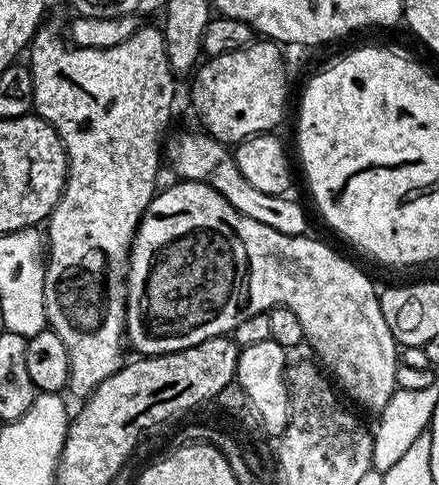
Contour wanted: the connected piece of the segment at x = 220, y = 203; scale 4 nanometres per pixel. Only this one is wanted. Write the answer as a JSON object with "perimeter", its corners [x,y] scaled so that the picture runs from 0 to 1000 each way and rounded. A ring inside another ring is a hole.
{"perimeter":[[[403,373],[401,384],[385,392],[367,392],[346,410],[346,419],[328,431],[319,447],[319,464],[310,470],[310,487],[296,509],[292,536],[292,563],[287,567],[287,697],[319,734],[351,730],[394,730],[408,722],[433,718],[442,709],[460,709],[460,701],[499,697],[526,691],[560,660],[581,647],[597,647],[622,639],[629,631],[649,631],[679,652],[679,668],[688,668],[692,705],[711,711],[711,722],[722,730],[727,753],[752,773],[754,786],[786,814],[795,812],[820,837],[838,845],[863,849],[888,825],[888,816],[907,798],[902,792],[902,757],[907,753],[907,707],[879,668],[879,652],[870,652],[866,608],[859,592],[847,592],[847,581],[800,540],[781,532],[765,515],[754,515],[738,499],[720,491],[702,491],[692,482],[645,482],[606,462],[588,462],[588,454],[569,454],[569,445],[551,445],[551,437],[535,433],[497,394],[481,392],[458,375]]]}

